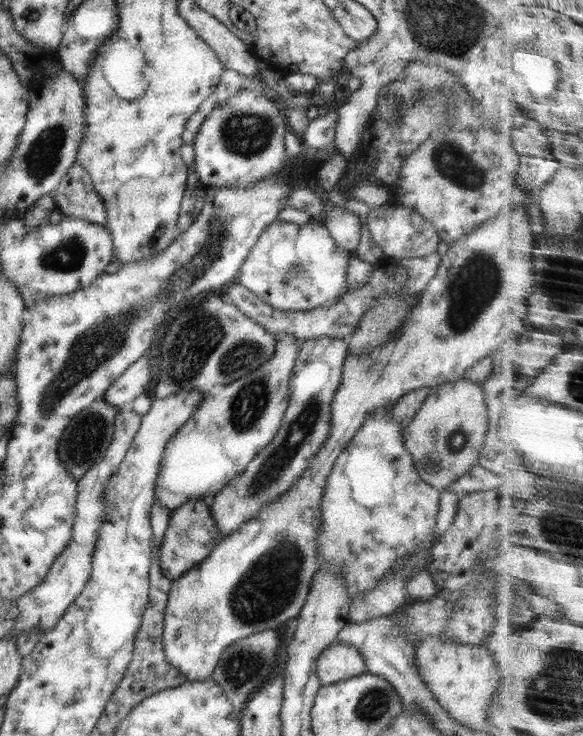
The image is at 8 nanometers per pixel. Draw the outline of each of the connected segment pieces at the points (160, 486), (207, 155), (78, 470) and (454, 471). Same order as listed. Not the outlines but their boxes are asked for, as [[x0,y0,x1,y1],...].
[[154,336,298,512],[193,90,290,189],[57,396,120,480],[402,379,495,491]]

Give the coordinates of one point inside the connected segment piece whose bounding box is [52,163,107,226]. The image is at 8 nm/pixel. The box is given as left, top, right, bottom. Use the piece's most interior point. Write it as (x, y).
(75, 197)

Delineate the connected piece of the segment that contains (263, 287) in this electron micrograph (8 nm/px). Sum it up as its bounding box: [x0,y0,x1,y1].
[236,214,352,311]

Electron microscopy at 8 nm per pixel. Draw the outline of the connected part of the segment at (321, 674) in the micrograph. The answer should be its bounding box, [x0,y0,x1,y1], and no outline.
[317,642,366,685]

